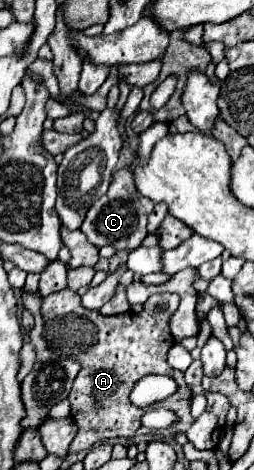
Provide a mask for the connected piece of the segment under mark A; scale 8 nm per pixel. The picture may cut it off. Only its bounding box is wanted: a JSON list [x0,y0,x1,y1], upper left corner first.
[42,289,194,453]

